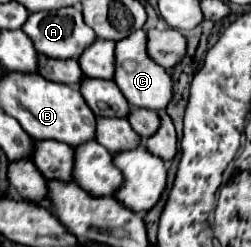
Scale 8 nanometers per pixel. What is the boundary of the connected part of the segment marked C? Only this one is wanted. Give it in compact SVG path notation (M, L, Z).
M143 30L133 32L131 36L115 42L115 76L113 76L113 80L131 106L163 110L171 100L171 76L165 68L161 68L147 56L145 42L147 42L147 34Z

